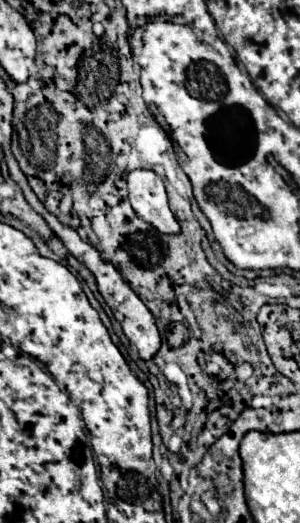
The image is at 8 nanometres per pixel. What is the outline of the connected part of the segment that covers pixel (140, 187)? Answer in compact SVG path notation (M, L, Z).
M134 170L128 174L128 196L134 212L158 232L180 232L180 224L168 208L164 180L154 170Z

